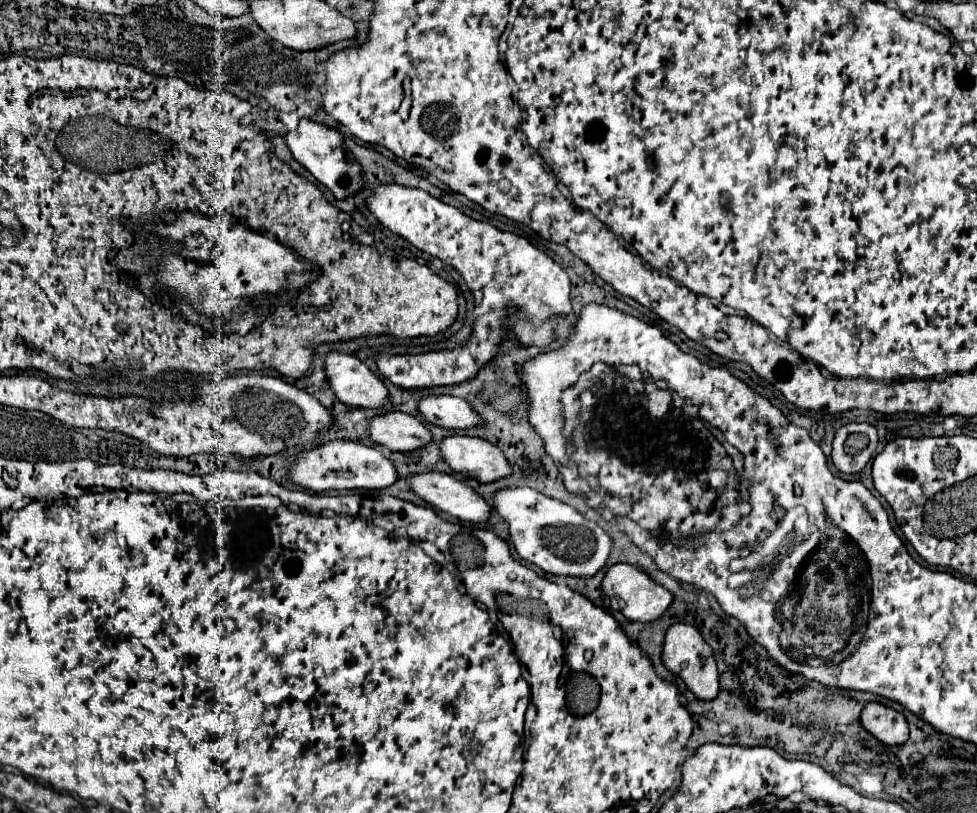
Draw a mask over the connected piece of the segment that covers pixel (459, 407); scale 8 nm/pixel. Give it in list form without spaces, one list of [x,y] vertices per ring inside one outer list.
[[[429,395],[419,401],[423,417],[445,429],[471,429],[483,425],[479,413],[463,399],[449,395]]]

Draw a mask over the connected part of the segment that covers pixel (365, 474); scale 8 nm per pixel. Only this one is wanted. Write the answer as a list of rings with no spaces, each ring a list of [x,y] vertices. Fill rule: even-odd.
[[[329,441],[311,451],[295,455],[289,479],[311,491],[345,491],[345,489],[385,489],[397,481],[397,467],[381,449],[357,441]]]

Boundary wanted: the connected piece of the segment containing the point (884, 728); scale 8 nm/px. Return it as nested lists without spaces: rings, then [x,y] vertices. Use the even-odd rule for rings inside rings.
[[[877,701],[863,707],[861,725],[885,745],[903,745],[909,739],[909,727],[905,717]]]

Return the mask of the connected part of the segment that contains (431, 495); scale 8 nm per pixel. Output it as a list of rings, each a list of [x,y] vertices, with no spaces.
[[[421,473],[409,479],[411,489],[429,505],[463,521],[485,523],[493,505],[473,487],[447,473]]]

